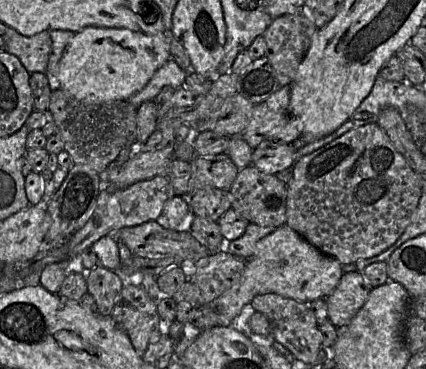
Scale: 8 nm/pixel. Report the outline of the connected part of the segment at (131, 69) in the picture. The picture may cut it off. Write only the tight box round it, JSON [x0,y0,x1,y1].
[59,27,170,103]

